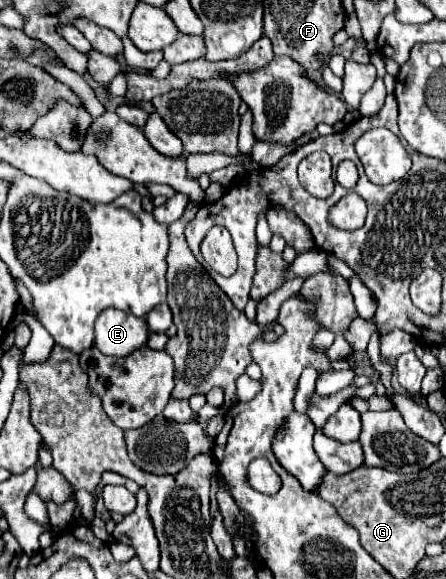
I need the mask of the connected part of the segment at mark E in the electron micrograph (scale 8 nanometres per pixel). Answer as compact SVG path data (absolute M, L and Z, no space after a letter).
M105 310L95 322L95 346L107 356L125 358L143 348L147 338L147 322L121 310Z

